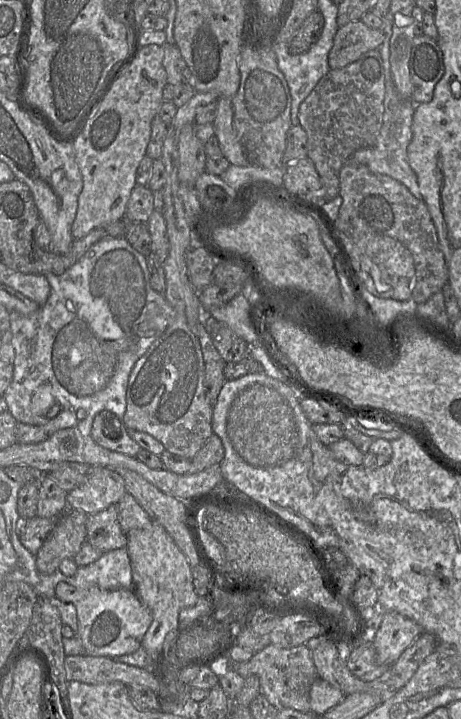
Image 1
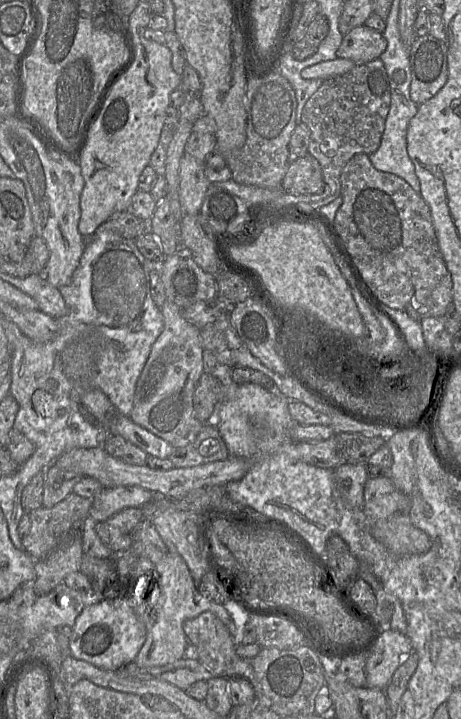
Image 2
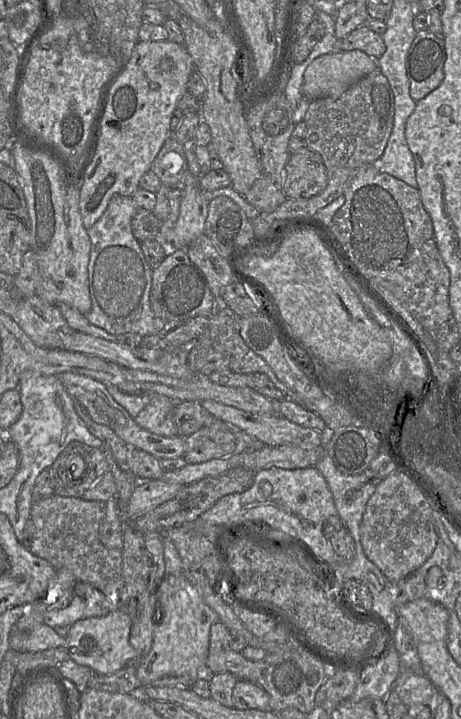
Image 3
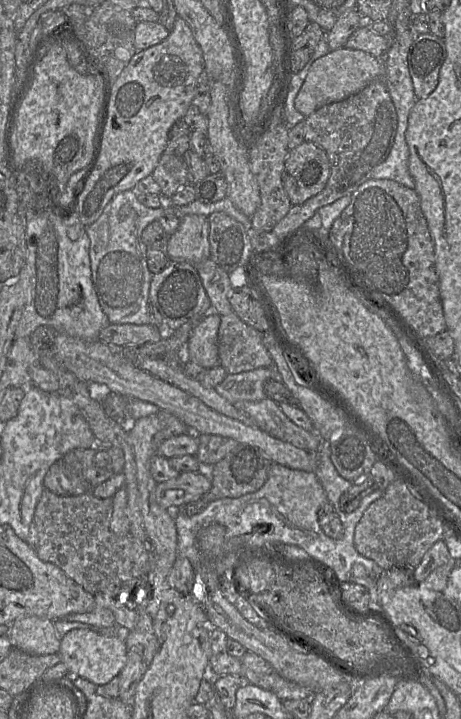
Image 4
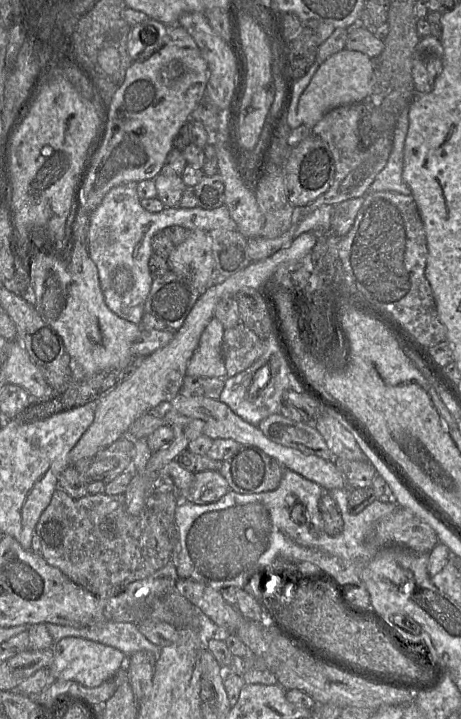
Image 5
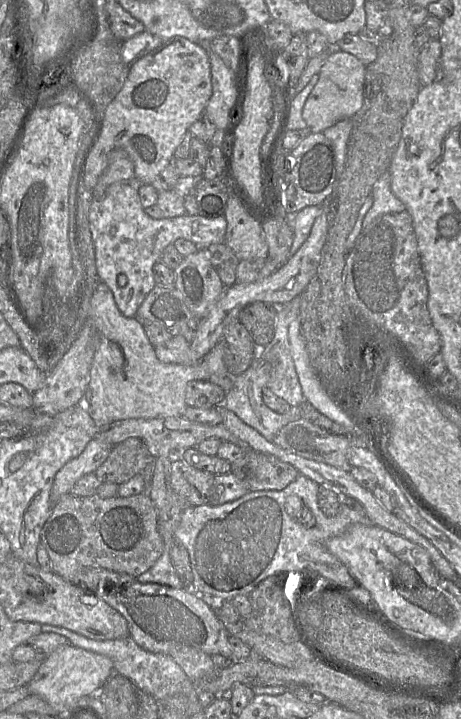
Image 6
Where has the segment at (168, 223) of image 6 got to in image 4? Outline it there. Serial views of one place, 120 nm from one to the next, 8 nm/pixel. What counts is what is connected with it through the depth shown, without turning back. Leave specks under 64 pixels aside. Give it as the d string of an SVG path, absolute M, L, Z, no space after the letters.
M127 190L116 194L106 205L100 217L91 225L86 226L86 232L90 240L89 256L91 261L92 282L97 294L100 306L106 314L110 324L135 324L144 325L150 323L149 317L149 292L150 283L154 274L147 265L147 246L141 238L142 231L153 221L158 221L164 214L176 214L180 219L186 215L202 215L209 217L214 212L224 212L236 221L240 222L246 230L252 227L251 218L243 214L232 201L226 197L214 203L202 203L198 200L192 203L176 207L164 199L164 205L159 208L149 208L143 205L137 198L137 192Z

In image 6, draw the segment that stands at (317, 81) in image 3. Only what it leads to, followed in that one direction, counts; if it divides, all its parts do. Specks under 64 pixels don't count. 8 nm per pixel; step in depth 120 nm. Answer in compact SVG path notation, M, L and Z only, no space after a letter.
M333 48L302 110L302 117L311 133L323 132L341 120L351 119L362 108L365 75L366 66L357 57Z

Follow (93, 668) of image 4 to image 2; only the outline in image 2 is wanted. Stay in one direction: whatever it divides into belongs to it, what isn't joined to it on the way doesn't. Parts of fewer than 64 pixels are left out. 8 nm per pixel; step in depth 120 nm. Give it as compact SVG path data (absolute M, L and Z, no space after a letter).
M118 595L84 607L73 626L70 652L73 658L101 669L119 670L135 661L146 638L146 626L139 620L127 598Z

